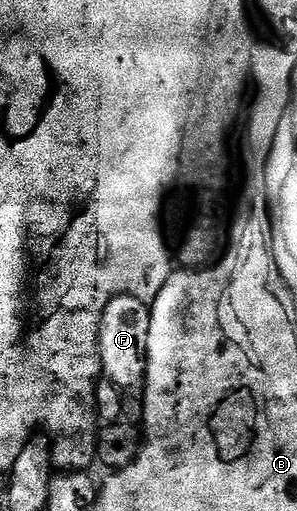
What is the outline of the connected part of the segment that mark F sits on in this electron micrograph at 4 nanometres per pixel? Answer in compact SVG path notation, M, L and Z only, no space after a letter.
M127 294L113 298L104 308L98 325L98 355L102 365L101 377L118 386L122 392L134 390L146 381L148 328L150 306Z

